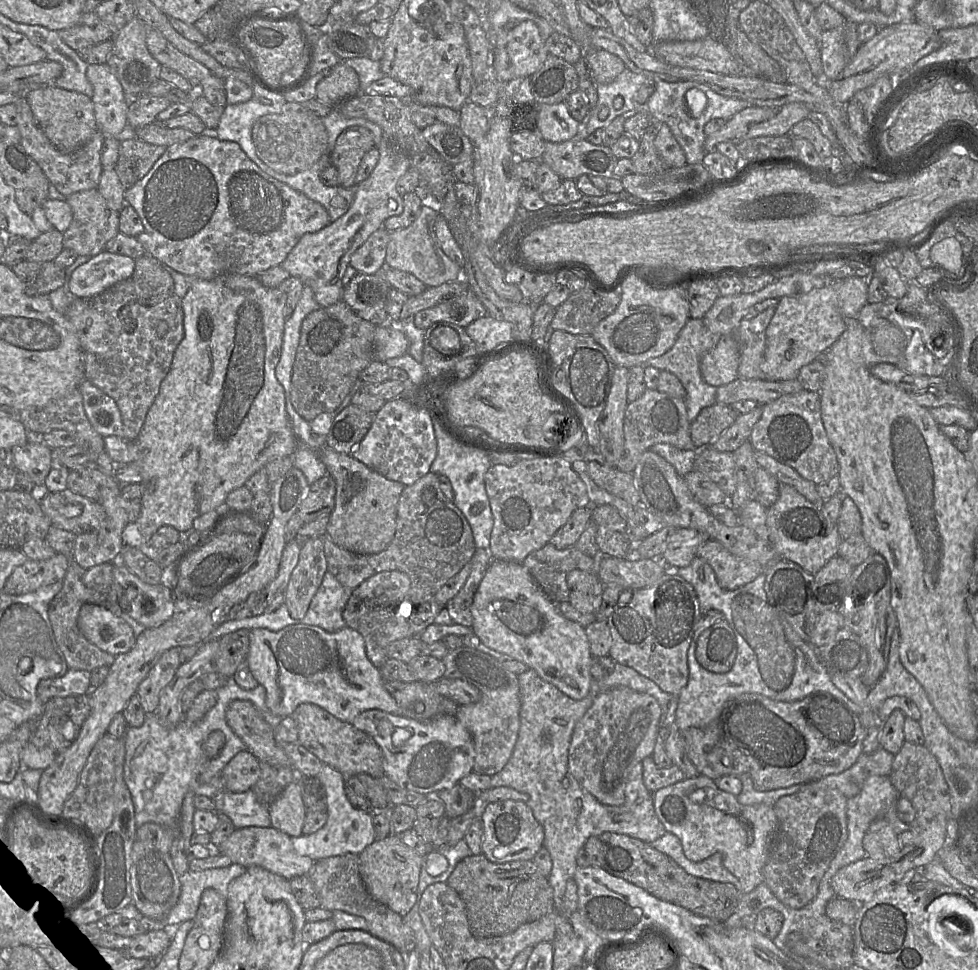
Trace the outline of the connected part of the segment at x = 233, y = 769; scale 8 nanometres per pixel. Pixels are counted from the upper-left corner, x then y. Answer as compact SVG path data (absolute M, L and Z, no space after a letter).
M247 749L238 752L222 770L226 790L236 793L252 789L260 774L260 761Z

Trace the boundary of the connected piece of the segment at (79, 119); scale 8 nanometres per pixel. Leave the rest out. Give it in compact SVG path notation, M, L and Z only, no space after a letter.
M40 87L25 95L33 116L45 136L61 153L71 153L85 145L97 131L94 106L85 94L58 87Z

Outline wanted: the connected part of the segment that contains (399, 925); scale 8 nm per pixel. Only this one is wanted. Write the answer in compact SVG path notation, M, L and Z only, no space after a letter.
M347 853L316 861L307 875L317 891L320 907L331 912L343 911L365 919L368 932L391 944L398 951L412 951L416 948L416 938L403 917L384 904L377 902L368 893L359 871L359 856Z

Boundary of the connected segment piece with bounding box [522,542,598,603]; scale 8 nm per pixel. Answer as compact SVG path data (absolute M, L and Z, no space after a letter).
M549 542L541 549L530 553L522 564L554 603L569 602L570 591L567 585L567 575L570 571L579 569L598 575L597 558L585 555L575 546L559 550Z

